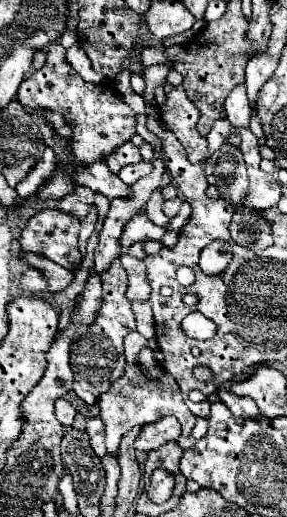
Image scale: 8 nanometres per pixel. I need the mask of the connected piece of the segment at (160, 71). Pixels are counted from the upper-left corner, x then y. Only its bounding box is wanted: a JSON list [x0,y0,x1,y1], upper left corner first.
[142,62,172,94]

